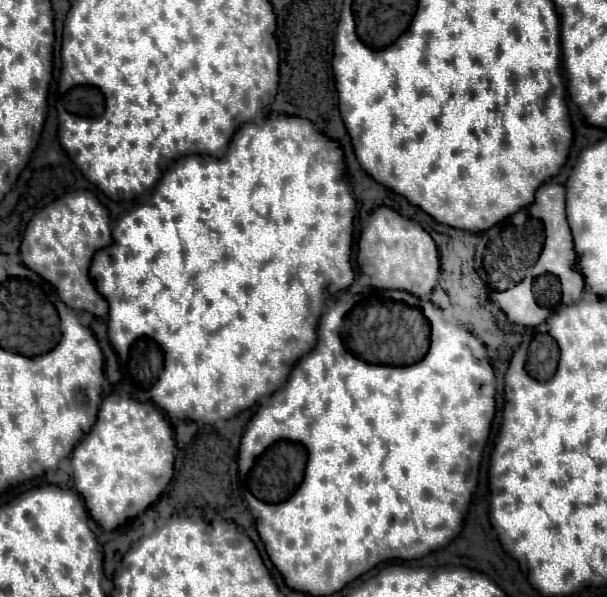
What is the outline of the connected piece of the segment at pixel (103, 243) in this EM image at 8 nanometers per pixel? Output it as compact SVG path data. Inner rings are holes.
M76 190L64 196L59 193L57 202L43 207L28 222L28 228L20 244L20 256L26 268L30 268L56 288L58 298L68 308L84 310L96 318L104 318L108 314L108 304L90 282L88 266L92 262L92 256L99 250L105 249L110 242L112 236L106 208L98 202L98 198L92 192Z

